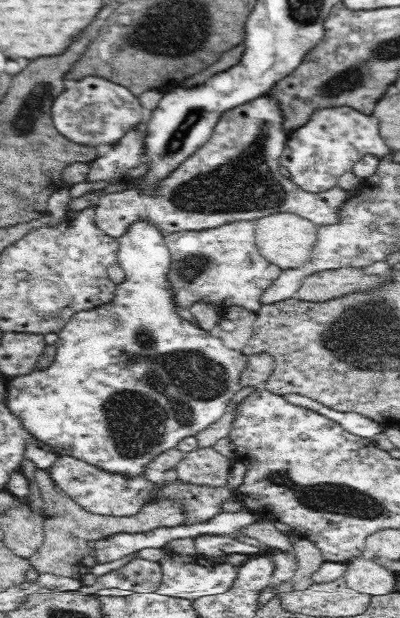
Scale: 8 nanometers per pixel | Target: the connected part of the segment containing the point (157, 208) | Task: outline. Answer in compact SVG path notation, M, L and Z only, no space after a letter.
M266 92L259 94L242 105L223 111L208 141L191 158L187 158L179 168L172 171L171 176L159 182L154 195L148 195L144 190L128 189L101 196L93 206L96 225L106 235L117 239L123 237L123 234L137 222L151 223L151 226L157 227L165 237L183 231L215 228L231 222L255 221L269 214L278 213L297 214L313 222L317 227L339 223L343 204L357 194L358 188L355 191L343 191L339 186L335 186L318 194L301 191L290 179L282 176L279 169L281 166L279 158L287 141L288 133L283 131L283 112L279 102Z

